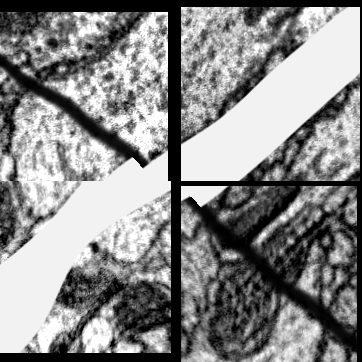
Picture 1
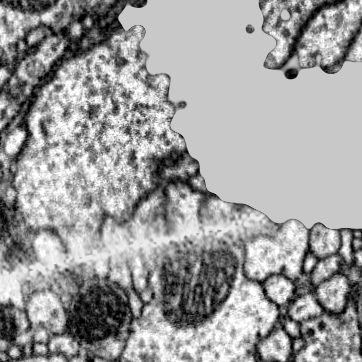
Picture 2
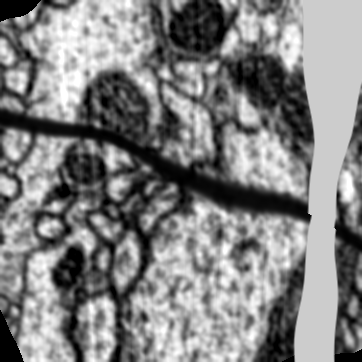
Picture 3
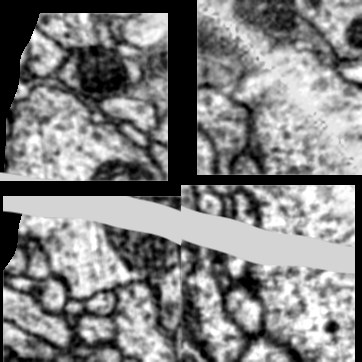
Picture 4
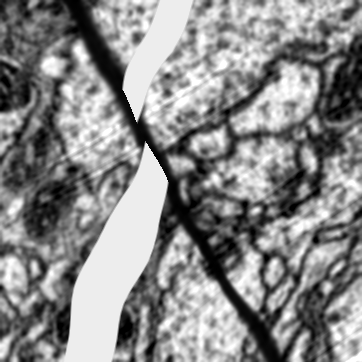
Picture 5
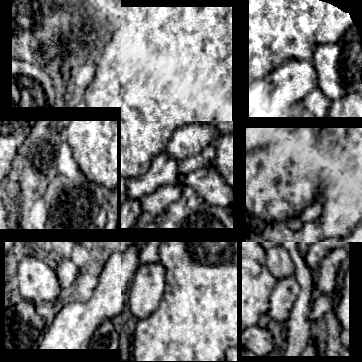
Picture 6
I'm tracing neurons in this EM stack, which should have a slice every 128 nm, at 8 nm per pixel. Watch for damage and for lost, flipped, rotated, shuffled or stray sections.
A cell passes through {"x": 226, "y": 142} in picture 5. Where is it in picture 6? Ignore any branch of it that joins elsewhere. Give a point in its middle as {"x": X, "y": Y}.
{"x": 190, "y": 140}

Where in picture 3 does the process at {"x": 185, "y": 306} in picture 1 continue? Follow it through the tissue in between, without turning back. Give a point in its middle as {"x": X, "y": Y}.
{"x": 191, "y": 133}

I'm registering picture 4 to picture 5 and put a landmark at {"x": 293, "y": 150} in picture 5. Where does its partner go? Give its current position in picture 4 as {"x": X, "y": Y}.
{"x": 214, "y": 359}

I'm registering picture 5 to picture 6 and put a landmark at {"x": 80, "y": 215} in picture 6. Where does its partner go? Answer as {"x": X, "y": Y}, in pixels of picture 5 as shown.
{"x": 66, "y": 194}

